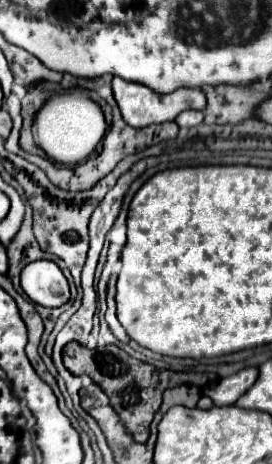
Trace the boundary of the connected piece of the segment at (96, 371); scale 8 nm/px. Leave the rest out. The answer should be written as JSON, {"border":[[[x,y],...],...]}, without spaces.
{"border":[[[71,341],[63,349],[63,363],[65,363],[67,371],[71,371],[73,375],[89,375],[105,391],[105,395],[111,399],[111,407],[123,421],[125,429],[139,443],[145,443],[149,439],[149,425],[153,421],[155,411],[161,405],[163,391],[177,385],[179,381],[187,383],[185,375],[179,377],[177,373],[155,369],[149,363],[141,363],[139,359],[129,357],[125,351],[121,351],[115,345],[107,345],[107,347],[99,347],[99,349],[91,351],[91,349]]]}

